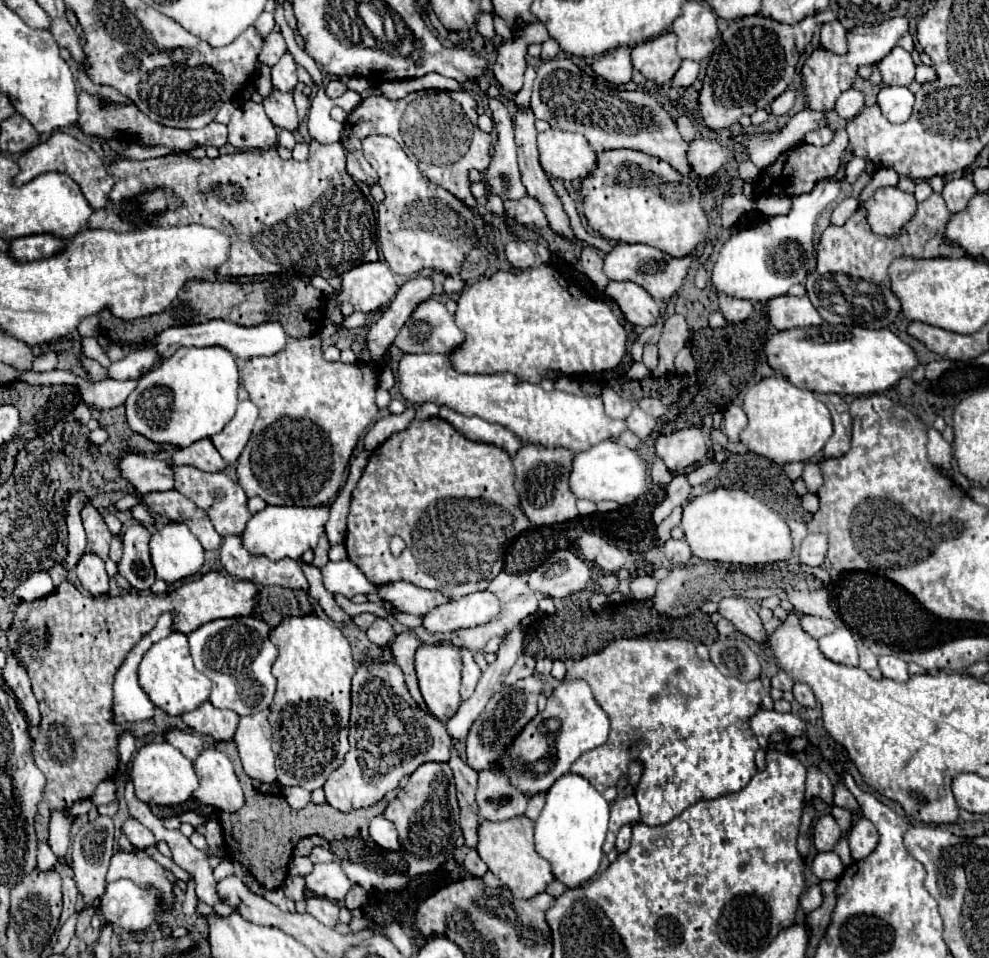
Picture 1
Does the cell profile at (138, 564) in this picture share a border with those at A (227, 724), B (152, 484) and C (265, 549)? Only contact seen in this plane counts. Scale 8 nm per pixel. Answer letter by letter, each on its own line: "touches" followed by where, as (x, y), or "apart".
A: apart
B: apart
C: apart

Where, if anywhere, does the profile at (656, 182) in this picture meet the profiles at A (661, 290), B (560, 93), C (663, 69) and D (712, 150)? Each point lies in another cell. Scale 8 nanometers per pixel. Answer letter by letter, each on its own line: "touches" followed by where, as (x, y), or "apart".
A: touches (657, 249)
B: touches (650, 154)
C: apart
D: touches (694, 178)

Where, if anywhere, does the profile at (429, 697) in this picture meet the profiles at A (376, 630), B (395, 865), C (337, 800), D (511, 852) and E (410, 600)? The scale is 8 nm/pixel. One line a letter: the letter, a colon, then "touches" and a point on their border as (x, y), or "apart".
A: apart
B: apart
C: touches (436, 717)
D: apart
E: apart

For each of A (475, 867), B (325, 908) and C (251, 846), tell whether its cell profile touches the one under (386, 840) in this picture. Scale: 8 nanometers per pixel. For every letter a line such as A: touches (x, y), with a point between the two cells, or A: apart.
A: apart
B: apart
C: touches (369, 822)

